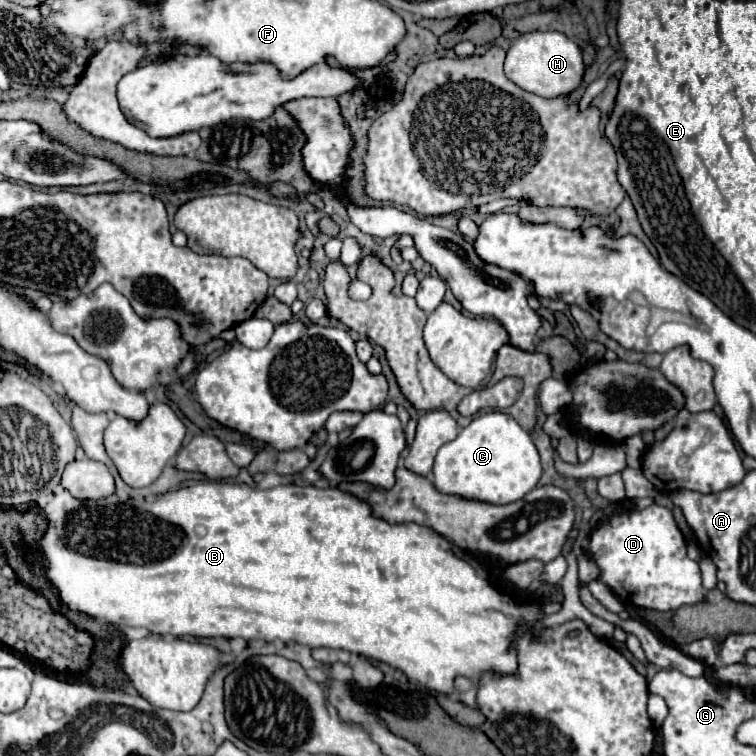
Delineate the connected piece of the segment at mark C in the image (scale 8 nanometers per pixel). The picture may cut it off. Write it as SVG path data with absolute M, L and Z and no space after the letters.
M494 411L476 417L458 437L440 447L434 461L434 487L440 493L460 495L496 505L522 499L532 491L542 475L540 455L528 431L524 431L512 415Z

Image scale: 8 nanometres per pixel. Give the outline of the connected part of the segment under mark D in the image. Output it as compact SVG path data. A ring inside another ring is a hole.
M650 505L644 511L630 511L610 517L602 527L592 529L590 535L590 557L600 567L600 581L608 585L622 601L632 601L638 607L648 607L656 611L674 611L688 603L698 603L704 599L704 587L700 581L700 567L686 555L684 537L674 521L670 509L660 505Z

